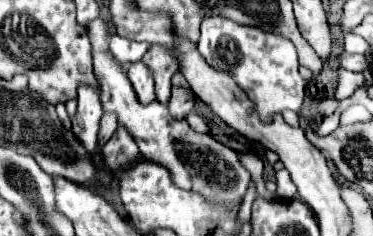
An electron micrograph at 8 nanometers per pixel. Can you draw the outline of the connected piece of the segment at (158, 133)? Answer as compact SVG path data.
M96 18L86 24L86 32L92 44L92 58L94 58L94 72L98 80L100 102L104 104L106 112L118 114L118 122L122 122L128 128L128 132L134 136L140 148L140 154L146 156L146 160L154 160L166 166L172 172L176 186L198 192L212 202L238 204L238 200L244 198L250 182L250 172L242 166L240 156L232 148L216 142L210 134L194 132L186 120L176 120L174 116L170 116L168 108L162 106L160 102L154 100L148 106L140 104L126 76L126 70L110 52L112 34L108 30L108 22L102 18Z

